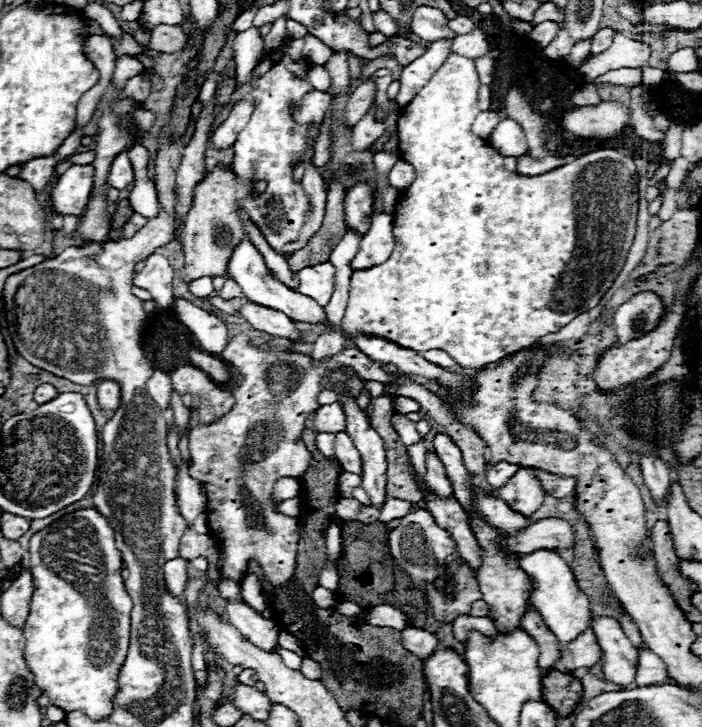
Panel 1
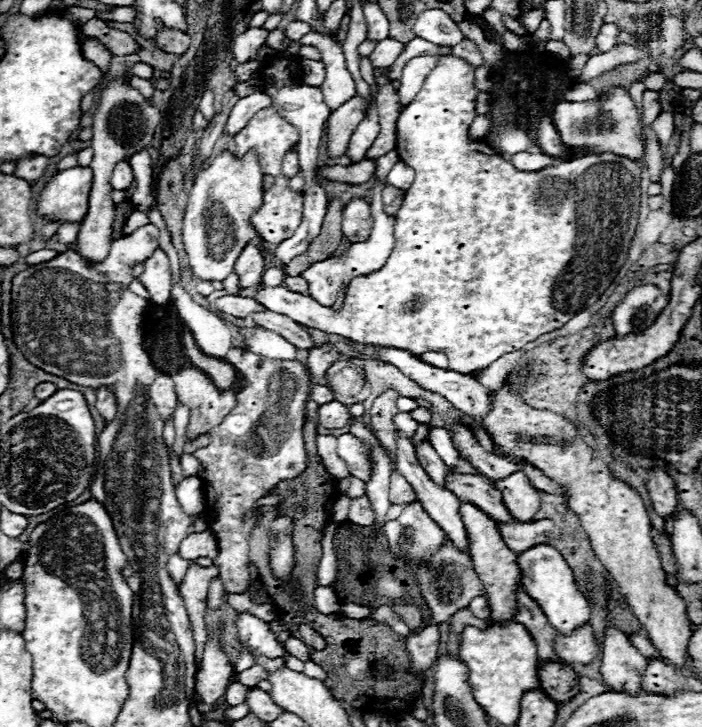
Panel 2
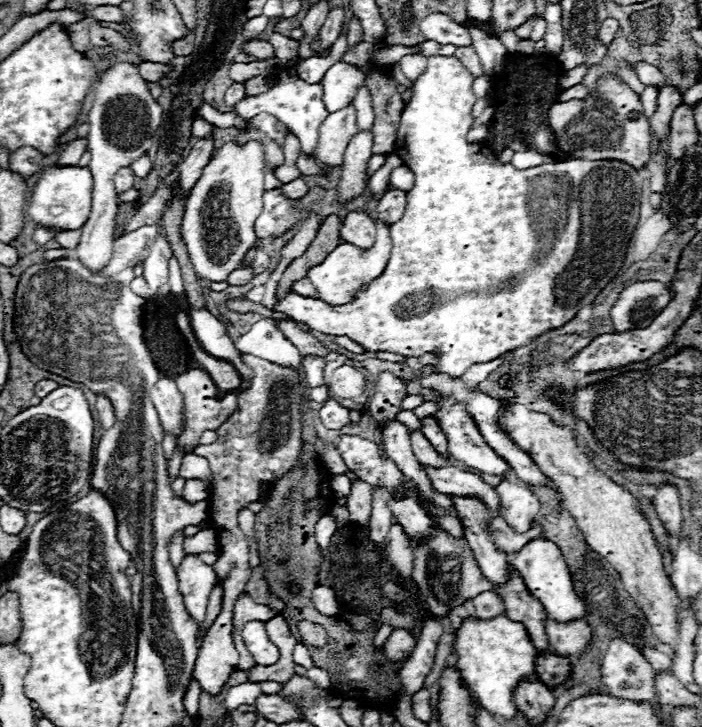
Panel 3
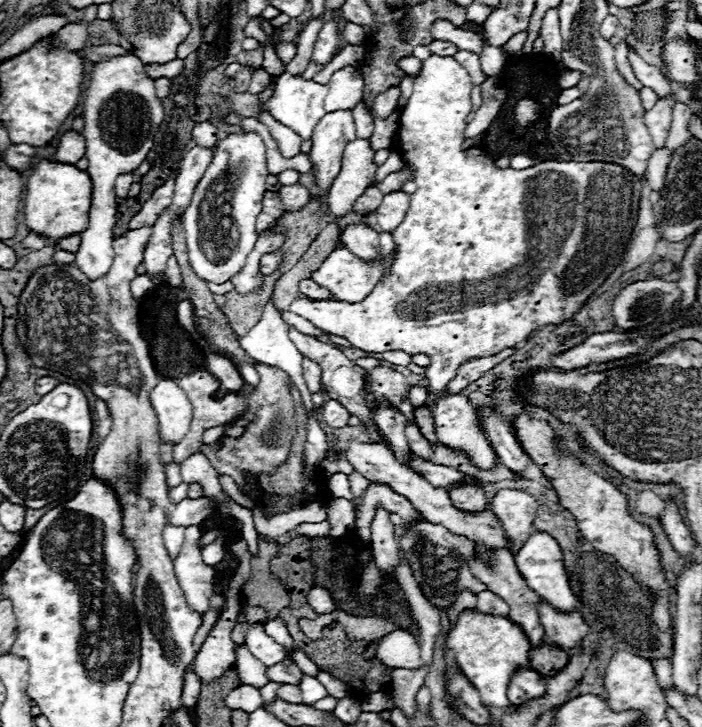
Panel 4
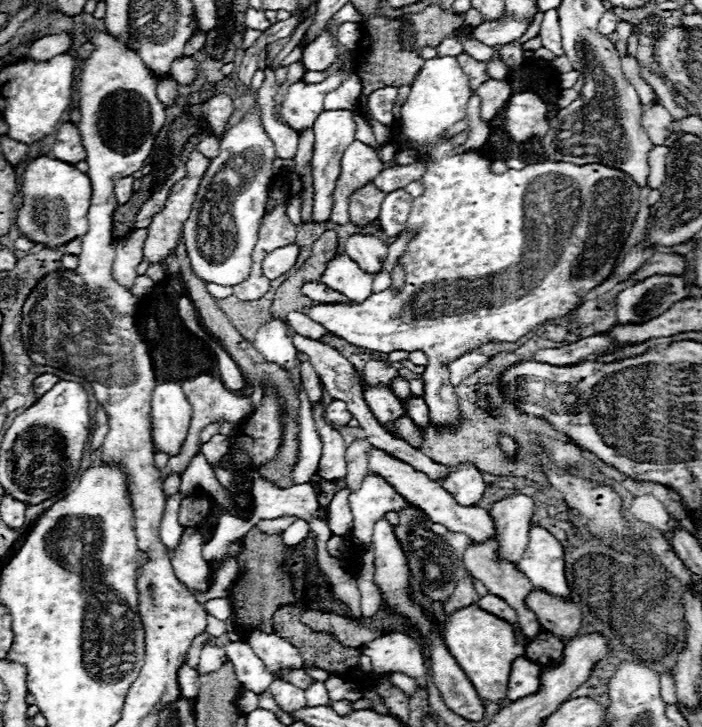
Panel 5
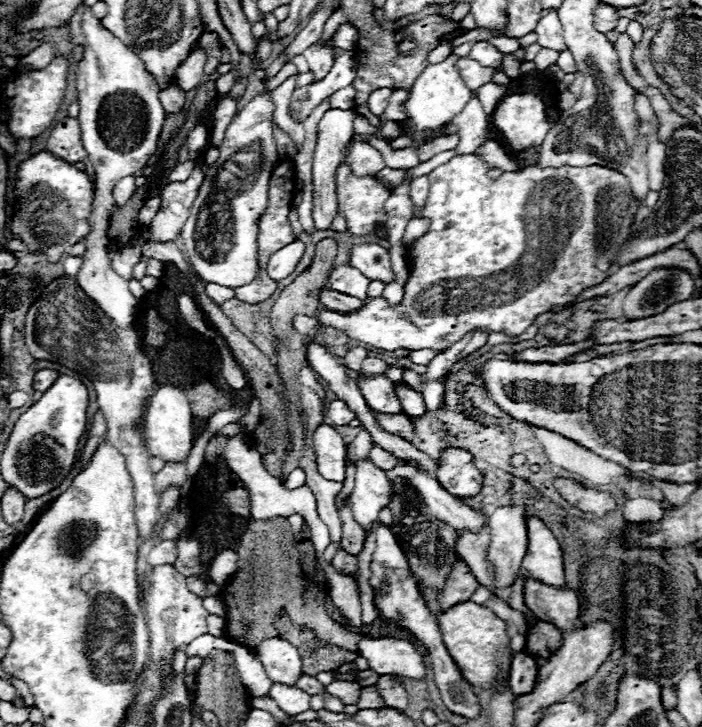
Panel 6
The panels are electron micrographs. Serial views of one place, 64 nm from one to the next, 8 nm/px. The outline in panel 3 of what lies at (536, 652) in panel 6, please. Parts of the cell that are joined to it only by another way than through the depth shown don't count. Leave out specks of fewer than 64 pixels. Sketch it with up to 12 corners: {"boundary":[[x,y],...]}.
{"boundary":[[538,654],[536,676],[550,690],[572,678],[564,656]]}

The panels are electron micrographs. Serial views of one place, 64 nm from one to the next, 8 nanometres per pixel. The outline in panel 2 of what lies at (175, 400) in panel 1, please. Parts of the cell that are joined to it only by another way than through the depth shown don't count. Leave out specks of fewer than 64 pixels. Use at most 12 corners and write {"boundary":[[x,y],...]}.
{"boundary":[[178,400],[174,410],[176,440],[180,456],[186,444],[186,426],[190,410]]}

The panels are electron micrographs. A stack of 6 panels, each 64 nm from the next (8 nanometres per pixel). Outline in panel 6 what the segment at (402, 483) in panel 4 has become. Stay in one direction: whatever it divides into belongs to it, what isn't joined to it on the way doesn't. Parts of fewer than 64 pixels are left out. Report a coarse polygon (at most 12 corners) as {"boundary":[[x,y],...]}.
{"boundary":[[408,464],[386,470],[404,478],[434,518],[480,532],[488,516],[462,504],[440,482]]}

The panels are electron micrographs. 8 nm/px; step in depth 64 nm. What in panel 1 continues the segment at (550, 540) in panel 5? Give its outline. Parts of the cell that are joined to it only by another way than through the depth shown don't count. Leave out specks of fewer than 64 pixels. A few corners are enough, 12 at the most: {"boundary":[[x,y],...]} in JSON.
{"boundary":[[550,550],[520,558],[532,604],[568,644],[590,626],[588,596]]}

